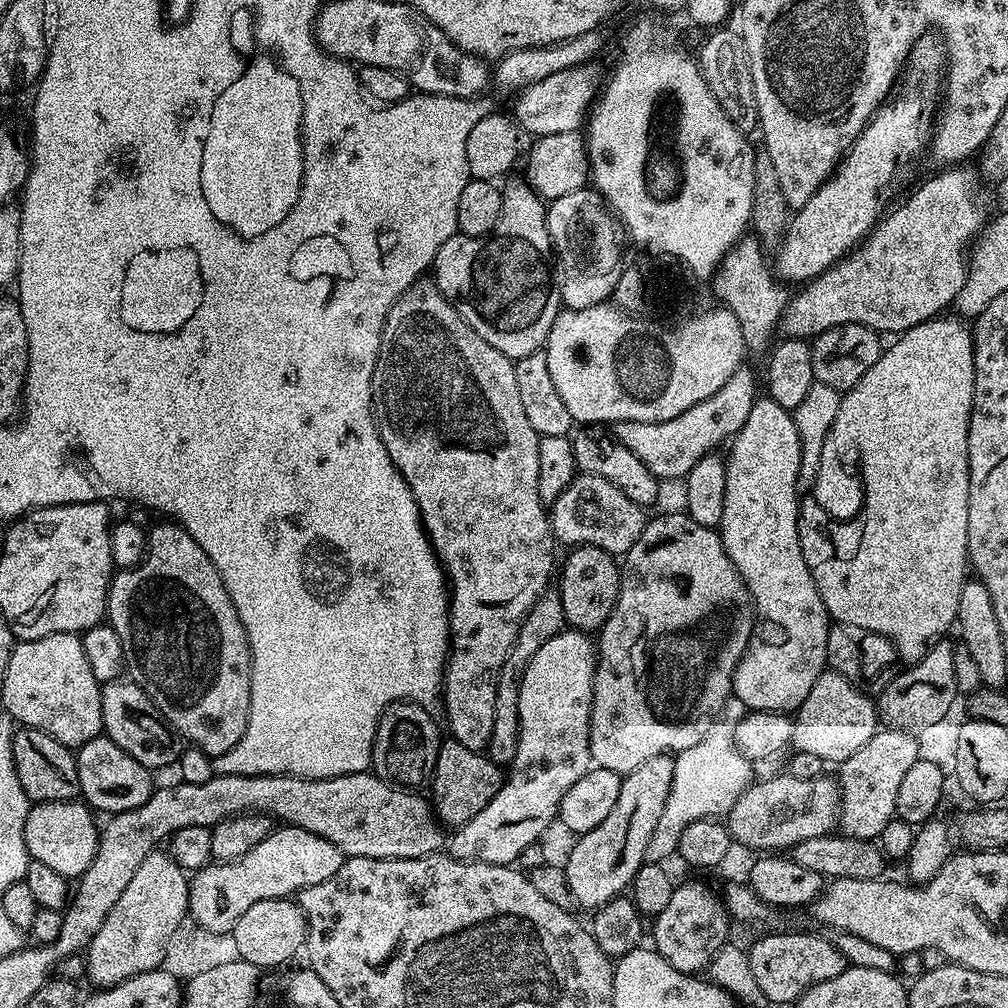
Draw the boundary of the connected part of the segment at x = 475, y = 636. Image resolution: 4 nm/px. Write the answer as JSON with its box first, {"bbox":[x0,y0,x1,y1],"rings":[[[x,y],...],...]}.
{"bbox":[372,278,554,753],"rings":[[[421,278],[394,302],[390,314],[384,323],[384,337],[380,343],[380,356],[376,359],[372,375],[372,410],[376,413],[376,429],[386,446],[386,454],[394,462],[394,466],[402,474],[402,478],[410,486],[414,494],[414,502],[420,511],[420,520],[427,534],[440,566],[444,570],[446,583],[450,589],[448,598],[448,635],[450,647],[444,665],[444,691],[442,693],[442,716],[448,719],[451,739],[457,740],[468,750],[483,753],[487,749],[490,734],[494,730],[494,710],[496,709],[496,682],[500,668],[506,662],[508,650],[518,638],[522,622],[537,600],[549,587],[548,579],[553,579],[552,544],[554,537],[549,513],[538,498],[538,450],[540,437],[530,426],[526,418],[526,410],[522,407],[522,398],[518,394],[518,378],[516,365],[502,350],[494,350],[474,326],[470,326],[462,318],[462,314],[436,289],[431,279]]]}

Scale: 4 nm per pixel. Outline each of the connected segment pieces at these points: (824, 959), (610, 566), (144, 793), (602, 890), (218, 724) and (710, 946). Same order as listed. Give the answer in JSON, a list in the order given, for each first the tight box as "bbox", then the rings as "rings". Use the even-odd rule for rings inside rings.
[{"bbox":[747,930,846,1005],"rings":[[[789,930],[787,932],[764,934],[761,937],[761,940],[753,948],[749,947],[747,949],[747,954],[750,958],[750,970],[754,974],[754,979],[758,981],[758,987],[762,990],[762,994],[766,994],[766,998],[773,1005],[788,1003],[788,1005],[791,1005],[799,1000],[806,989],[812,988],[818,982],[826,982],[830,978],[838,978],[838,974],[844,971],[846,967],[843,956],[838,954],[836,947],[822,934],[816,933],[815,936],[812,932]]]},{"bbox":[558,544,622,634],"rings":[[[581,544],[569,552],[572,553],[565,558],[564,565],[561,568],[559,565],[558,568],[558,595],[562,602],[564,619],[569,629],[592,634],[603,628],[618,602],[622,568],[617,557],[606,550],[598,550],[598,546]]]},{"bbox":[75,734,154,814],"rings":[[[103,734],[83,744],[75,753],[75,757],[80,796],[86,801],[88,807],[97,813],[115,814],[134,810],[134,806],[142,806],[142,802],[146,802],[146,798],[150,798],[154,790],[153,773],[142,767],[134,758],[130,758],[130,754],[123,752]]]},{"bbox":[562,754,674,910],"rings":[[[665,754],[646,758],[642,766],[630,770],[623,777],[621,790],[614,806],[602,822],[588,833],[577,835],[572,841],[572,849],[568,852],[568,861],[563,861],[562,867],[566,874],[566,886],[570,888],[570,894],[577,905],[595,910],[601,908],[606,902],[621,895],[631,885],[640,865],[645,863],[644,855],[646,846],[650,842],[650,834],[654,834],[654,826],[658,826],[658,818],[662,818],[662,810],[666,810],[666,798],[670,794],[670,782],[674,782],[674,759]]]},{"bbox":[106,522,252,758],"rings":[[[175,522],[164,523],[168,524],[147,529],[148,550],[144,559],[136,567],[113,575],[106,620],[122,642],[124,667],[131,683],[151,698],[189,745],[215,758],[232,749],[248,725],[252,655],[238,610],[234,610],[234,602],[230,602],[214,562],[210,562],[206,550],[190,538],[185,528]]]},{"bbox":[650,880,730,974],"rings":[[[700,880],[677,883],[670,894],[670,902],[658,913],[650,924],[651,947],[674,970],[689,974],[700,974],[718,954],[718,950],[729,943],[728,924],[730,917],[724,908],[724,901],[716,896]]]}]

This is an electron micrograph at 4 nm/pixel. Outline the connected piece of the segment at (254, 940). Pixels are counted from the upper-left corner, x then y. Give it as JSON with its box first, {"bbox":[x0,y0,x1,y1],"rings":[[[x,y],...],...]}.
{"bbox":[230,899,308,970],"rings":[[[295,899],[263,900],[254,902],[254,906],[250,906],[250,910],[242,914],[242,918],[238,918],[238,922],[232,927],[230,939],[236,947],[235,955],[239,959],[250,962],[261,970],[267,970],[294,959],[296,951],[305,947],[308,923]]]}

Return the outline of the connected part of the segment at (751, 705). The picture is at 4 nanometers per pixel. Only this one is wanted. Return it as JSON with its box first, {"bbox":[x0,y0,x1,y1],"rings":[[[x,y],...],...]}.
{"bbox":[718,395,830,714],"rings":[[[761,395],[754,402],[754,406],[750,406],[750,415],[746,418],[742,430],[736,433],[730,447],[732,449],[729,450],[728,456],[726,455],[725,502],[722,506],[718,531],[722,542],[726,546],[726,554],[730,554],[730,562],[734,562],[742,582],[746,582],[746,586],[750,590],[752,603],[756,605],[756,625],[752,631],[748,649],[746,649],[743,658],[740,659],[736,667],[736,673],[732,679],[732,690],[735,696],[742,698],[745,709],[754,712],[783,712],[788,714],[799,708],[802,701],[810,694],[810,686],[814,686],[816,679],[826,671],[828,662],[826,658],[826,634],[830,627],[828,611],[814,586],[814,578],[812,577],[812,571],[806,566],[806,558],[802,558],[802,546],[798,538],[798,514],[800,513],[801,497],[797,493],[796,483],[798,482],[798,466],[802,462],[802,442],[798,438],[795,415],[789,409],[778,406],[778,402],[774,402],[771,396]]]}

